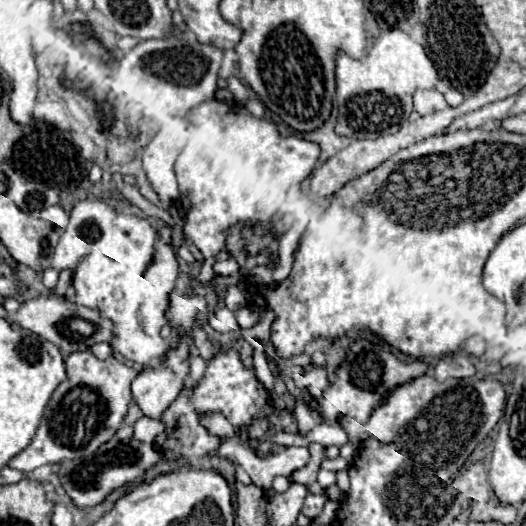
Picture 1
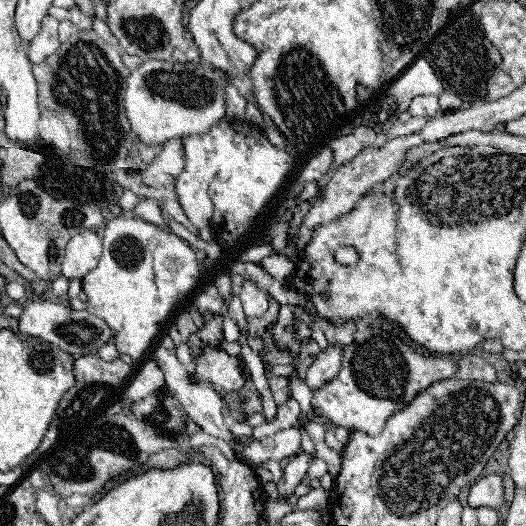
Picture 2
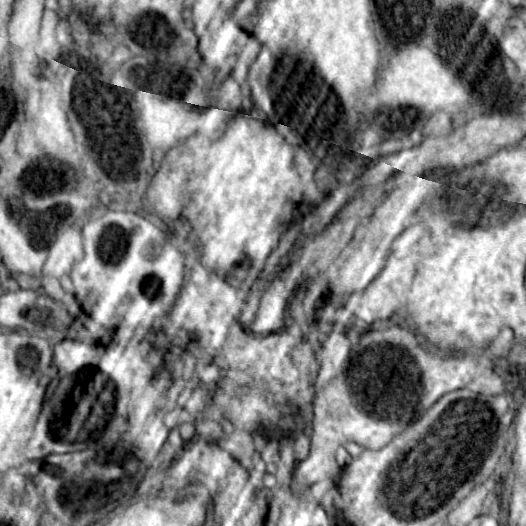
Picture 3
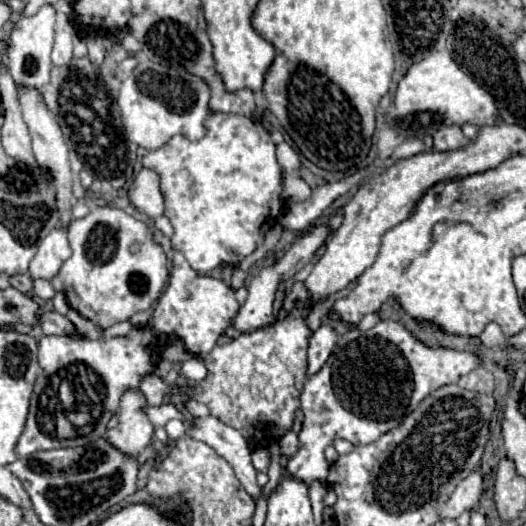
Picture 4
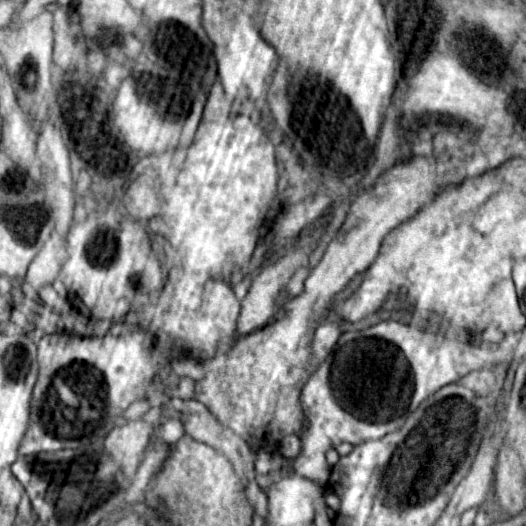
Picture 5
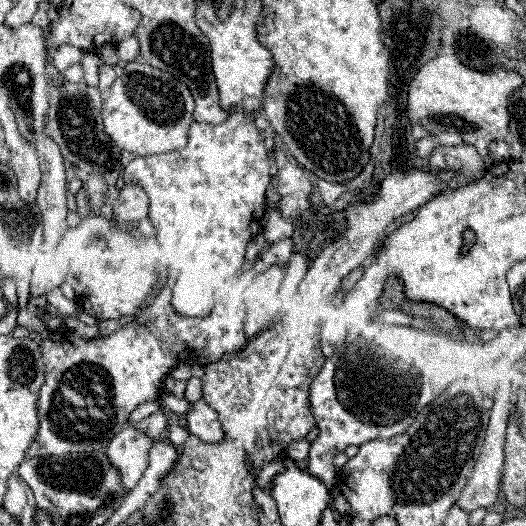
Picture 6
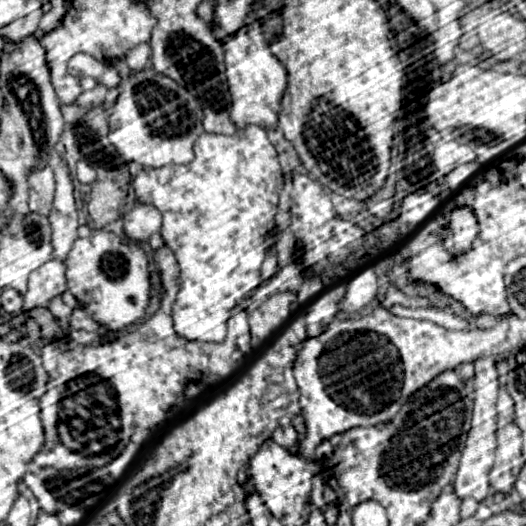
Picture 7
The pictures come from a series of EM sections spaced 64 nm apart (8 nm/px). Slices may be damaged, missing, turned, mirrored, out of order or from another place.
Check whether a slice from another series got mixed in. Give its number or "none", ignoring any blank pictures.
none

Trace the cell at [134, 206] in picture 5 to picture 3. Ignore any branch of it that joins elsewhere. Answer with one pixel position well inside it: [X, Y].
[164, 191]

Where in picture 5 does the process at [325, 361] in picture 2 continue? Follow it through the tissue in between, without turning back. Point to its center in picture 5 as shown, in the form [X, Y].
[327, 334]

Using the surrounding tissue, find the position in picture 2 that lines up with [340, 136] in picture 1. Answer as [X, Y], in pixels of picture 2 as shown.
[361, 136]

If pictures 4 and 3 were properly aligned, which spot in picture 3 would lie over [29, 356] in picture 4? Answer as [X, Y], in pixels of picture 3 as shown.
[42, 360]

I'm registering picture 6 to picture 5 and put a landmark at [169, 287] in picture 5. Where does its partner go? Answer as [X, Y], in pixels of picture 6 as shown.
[176, 286]

